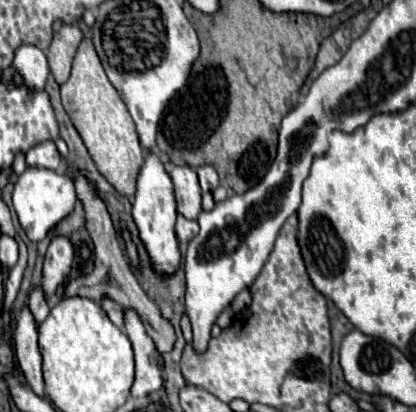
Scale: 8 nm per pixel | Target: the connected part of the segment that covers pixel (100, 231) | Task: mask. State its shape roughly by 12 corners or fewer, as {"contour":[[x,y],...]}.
{"contour":[[84,170],[72,180],[96,258],[64,296],[102,296],[140,314],[162,354],[174,326],[120,254],[112,218]]}

